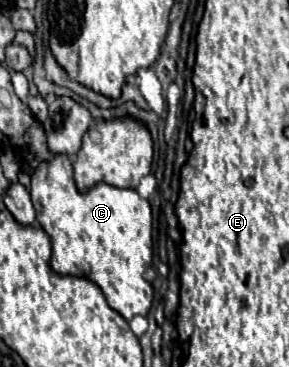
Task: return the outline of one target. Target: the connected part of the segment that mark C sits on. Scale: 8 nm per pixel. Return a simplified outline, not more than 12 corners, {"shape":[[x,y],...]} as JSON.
{"shape":[[67,156],[31,178],[51,268],[85,276],[127,322],[153,288],[151,206]]}

